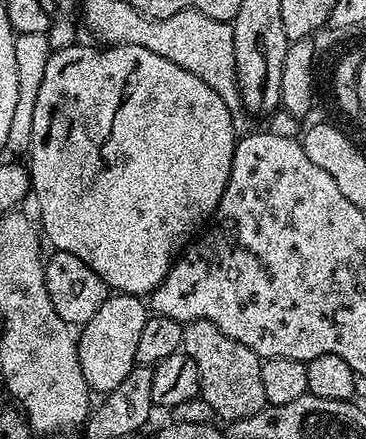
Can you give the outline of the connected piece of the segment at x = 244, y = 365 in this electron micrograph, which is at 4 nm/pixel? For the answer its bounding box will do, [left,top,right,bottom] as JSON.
[181,320,266,423]

